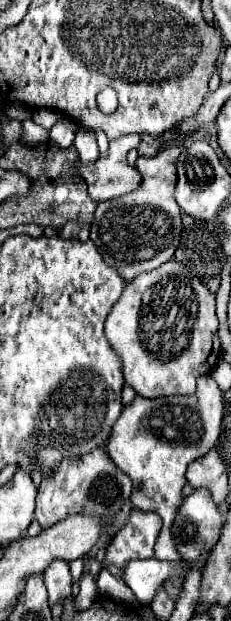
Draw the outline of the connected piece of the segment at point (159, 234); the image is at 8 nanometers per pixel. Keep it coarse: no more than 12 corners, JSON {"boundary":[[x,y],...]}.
{"boundary":[[178,143],[140,155],[142,183],[98,203],[90,239],[132,281],[174,257]]}

